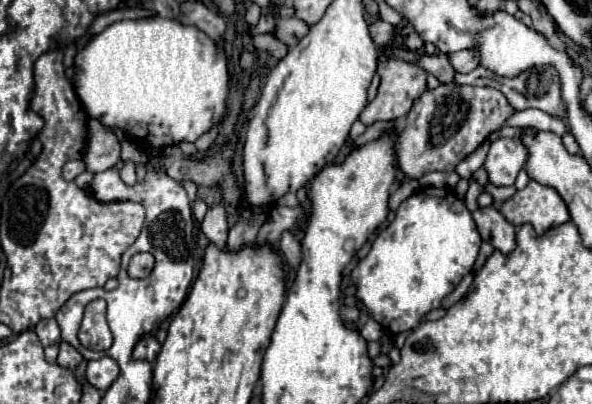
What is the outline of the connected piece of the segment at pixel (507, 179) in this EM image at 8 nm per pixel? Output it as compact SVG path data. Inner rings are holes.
M499 138L491 144L483 168L489 172L489 182L493 186L511 186L511 184L515 184L515 178L517 178L519 170L523 168L525 160L527 160L527 150L521 144L521 140L517 140L517 138Z

